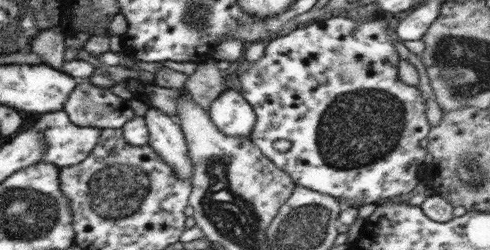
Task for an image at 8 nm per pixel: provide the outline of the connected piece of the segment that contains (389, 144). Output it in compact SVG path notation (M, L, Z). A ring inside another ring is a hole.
M333 16L329 19L315 22L308 26L294 26L286 33L273 37L267 41L263 56L256 62L247 60L240 62L236 70L241 94L251 105L255 113L255 126L249 134L252 143L267 157L277 168L287 173L296 183L307 189L330 195L331 197L343 197L351 199L354 206L360 208L362 205L376 203L391 199L404 193L409 193L420 181L417 178L417 168L424 163L427 150L419 146L419 141L429 135L430 125L426 117L426 104L421 91L400 81L398 76L398 65L400 62L397 49L393 46L389 36L389 23L382 16L376 16L369 21L356 21L351 18ZM278 139L287 139L291 143L286 153L277 152L273 145Z

